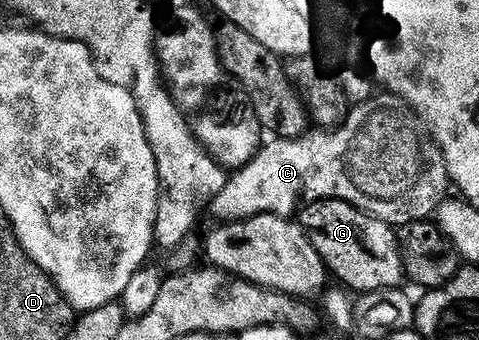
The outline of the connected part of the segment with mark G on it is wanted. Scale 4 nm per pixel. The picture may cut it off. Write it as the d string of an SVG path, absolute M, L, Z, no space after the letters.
M312 200L299 209L298 223L322 258L324 267L345 284L345 289L353 288L353 293L359 294L379 288L395 288L401 283L404 267L396 234L393 225L385 220L363 212L345 200Z

